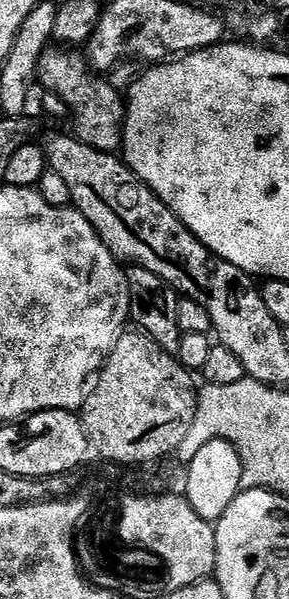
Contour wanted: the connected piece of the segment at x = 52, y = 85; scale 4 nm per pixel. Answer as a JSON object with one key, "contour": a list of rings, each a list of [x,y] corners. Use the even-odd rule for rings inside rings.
{"contour":[[[59,45],[48,47],[39,62],[37,79],[40,84],[43,82],[44,92],[51,92],[64,99],[73,121],[75,119],[75,138],[98,151],[115,153],[122,148],[123,121],[127,117],[124,96],[114,91],[106,78],[96,77],[82,54]]]}

